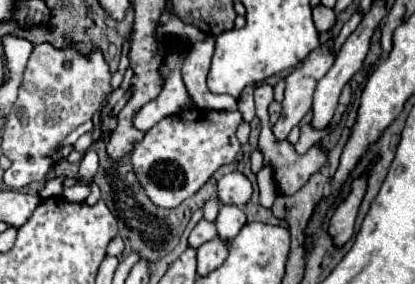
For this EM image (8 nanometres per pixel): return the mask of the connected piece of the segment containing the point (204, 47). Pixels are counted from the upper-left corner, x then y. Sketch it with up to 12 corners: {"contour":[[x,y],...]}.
{"contour":[[214,38],[192,44],[182,78],[204,110],[236,110],[236,98],[206,84]]}

